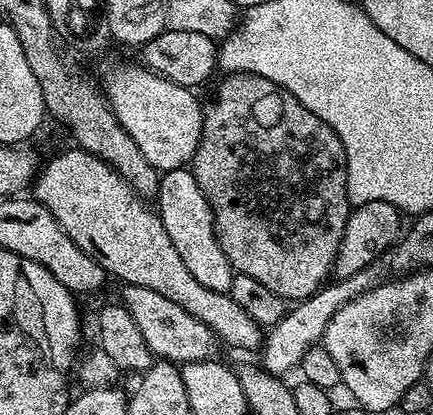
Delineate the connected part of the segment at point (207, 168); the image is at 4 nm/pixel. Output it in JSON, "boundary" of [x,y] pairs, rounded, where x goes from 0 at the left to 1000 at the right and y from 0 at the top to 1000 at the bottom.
{"boundary":[[[533,176],[513,183],[513,195],[503,200],[501,217],[492,224],[492,236],[485,239],[483,253],[471,255],[469,263],[469,306],[464,308],[464,333],[460,335],[460,354],[450,364],[446,386],[441,390],[441,414],[450,422],[450,441],[460,441],[460,460],[469,460],[469,480],[478,480],[478,489],[487,499],[487,518],[492,520],[492,545],[497,547],[497,566],[506,576],[506,595],[515,595],[515,614],[524,614],[524,624],[533,634],[533,643],[547,658],[561,663],[580,663],[580,672],[607,682],[607,692],[617,692],[626,701],[635,701],[635,711],[644,711],[663,730],[684,730],[688,725],[704,725],[718,708],[732,704],[744,694],[751,665],[762,665],[769,658],[769,631],[778,624],[778,607],[788,593],[788,578],[797,564],[801,547],[801,528],[811,511],[806,492],[806,472],[801,470],[801,393],[797,390],[797,366],[792,364],[792,345],[783,335],[783,325],[774,325],[774,316],[764,316],[764,306],[755,306],[755,296],[746,296],[718,267],[709,267],[700,258],[700,248],[691,248],[691,239],[681,239],[681,229],[672,229],[654,210],[644,210],[635,200],[626,200],[626,190],[607,190],[587,176]]]}

